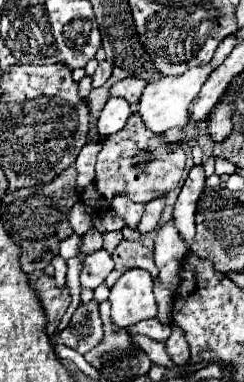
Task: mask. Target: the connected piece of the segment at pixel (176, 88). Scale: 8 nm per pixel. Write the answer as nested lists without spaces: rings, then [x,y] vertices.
[[[211,64],[205,66],[195,66],[179,76],[163,76],[157,82],[149,82],[141,94],[137,112],[141,114],[145,126],[151,132],[165,132],[169,128],[183,128],[185,124],[191,122],[191,114],[189,114],[189,104],[193,102],[193,98],[199,94],[201,86],[205,84],[205,80],[209,78],[209,74],[213,72]]]

